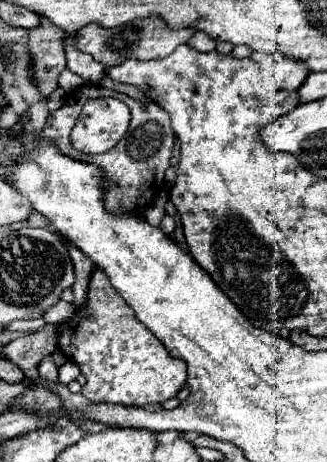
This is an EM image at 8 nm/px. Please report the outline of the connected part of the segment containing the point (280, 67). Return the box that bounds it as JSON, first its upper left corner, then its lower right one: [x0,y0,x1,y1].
[270,53,310,91]

